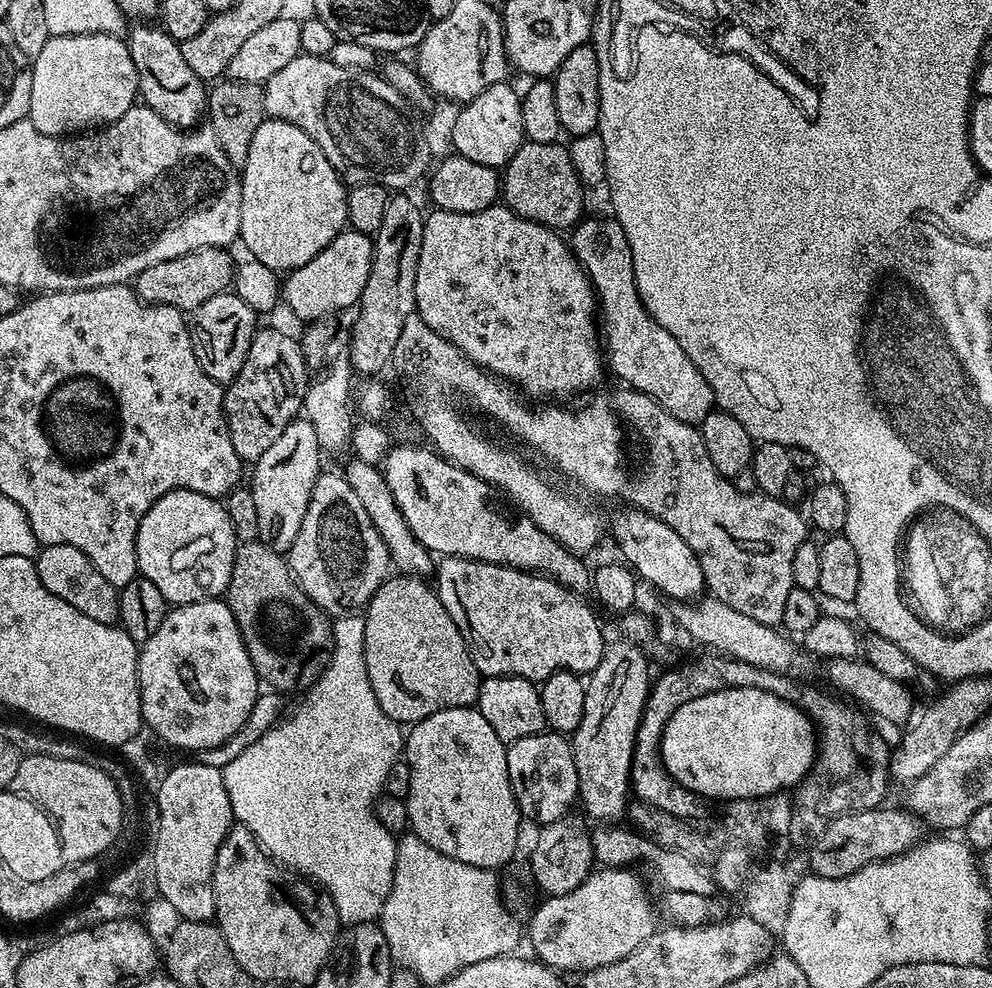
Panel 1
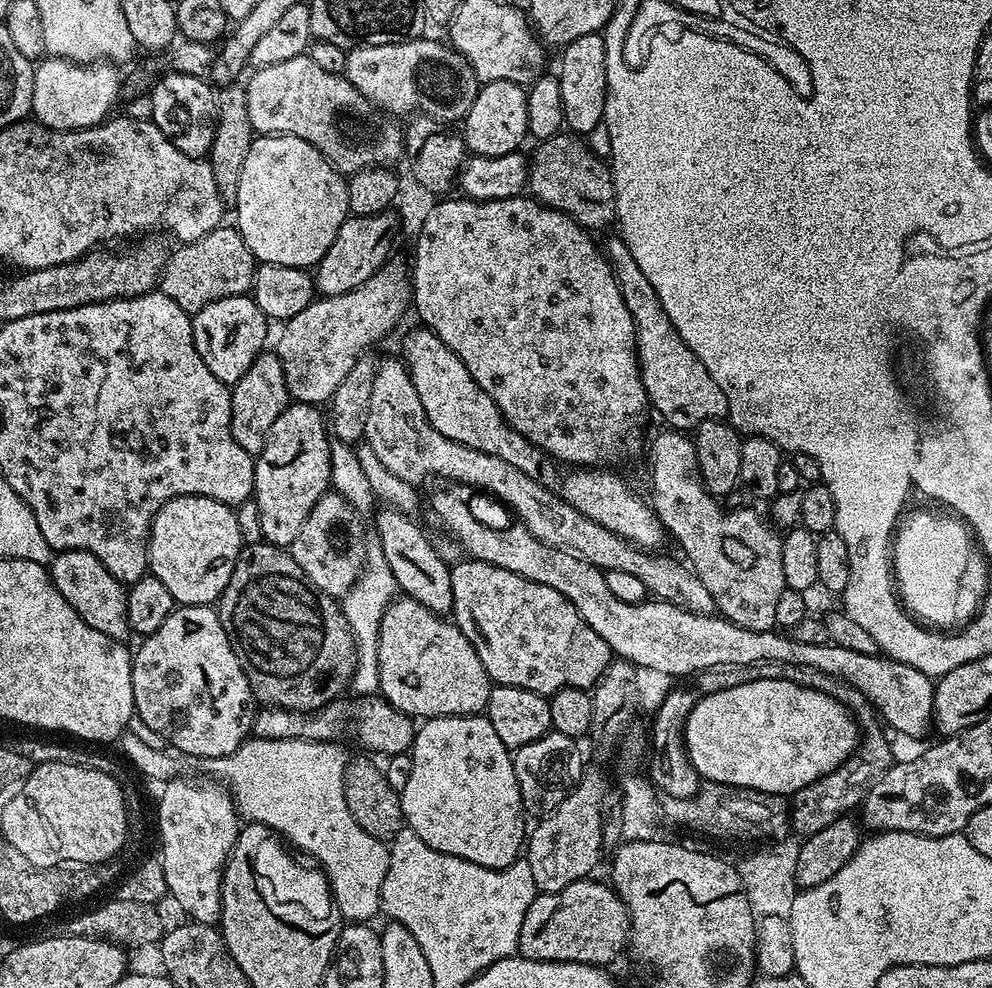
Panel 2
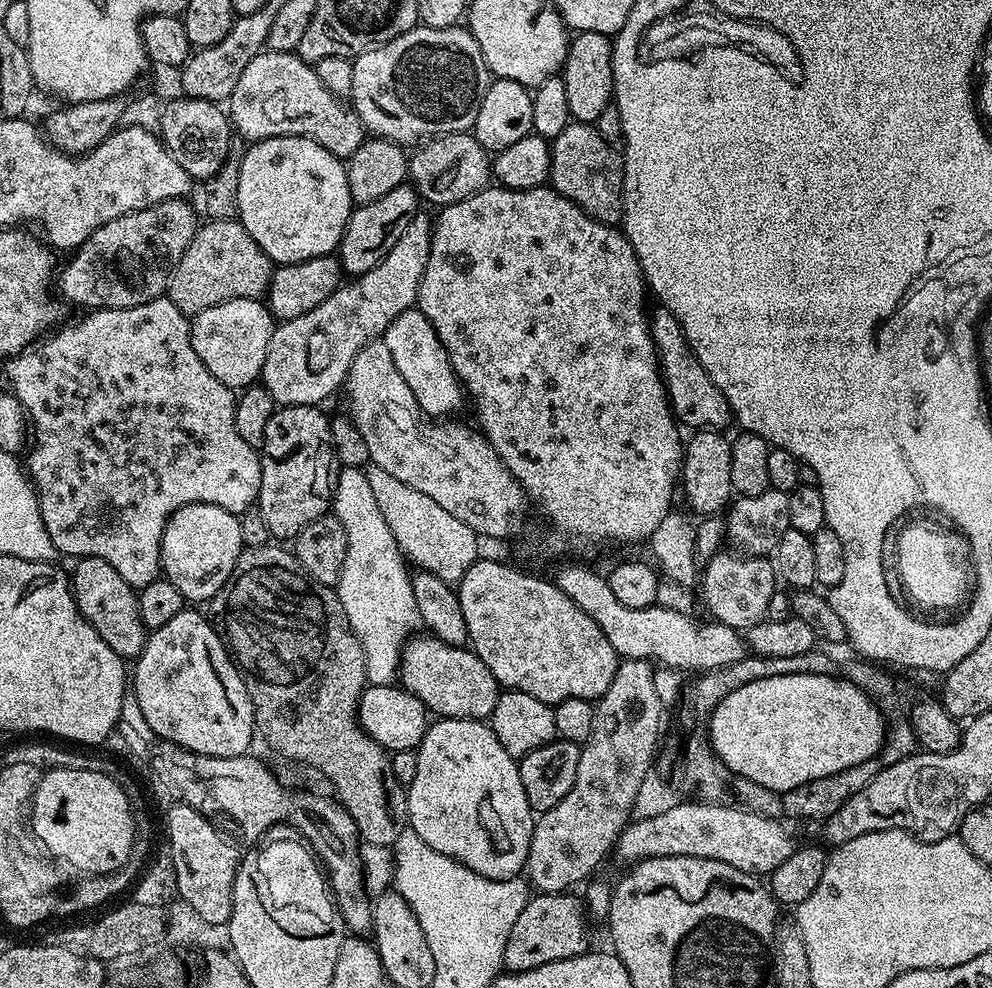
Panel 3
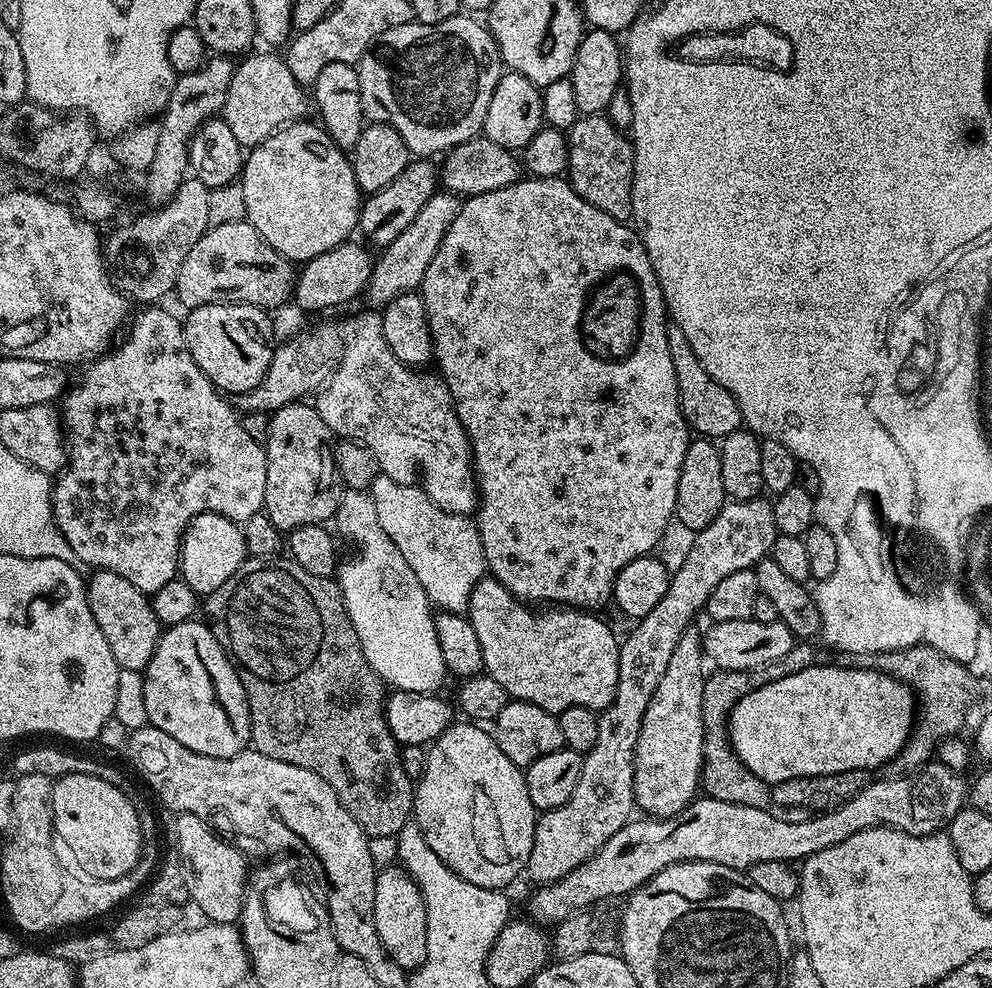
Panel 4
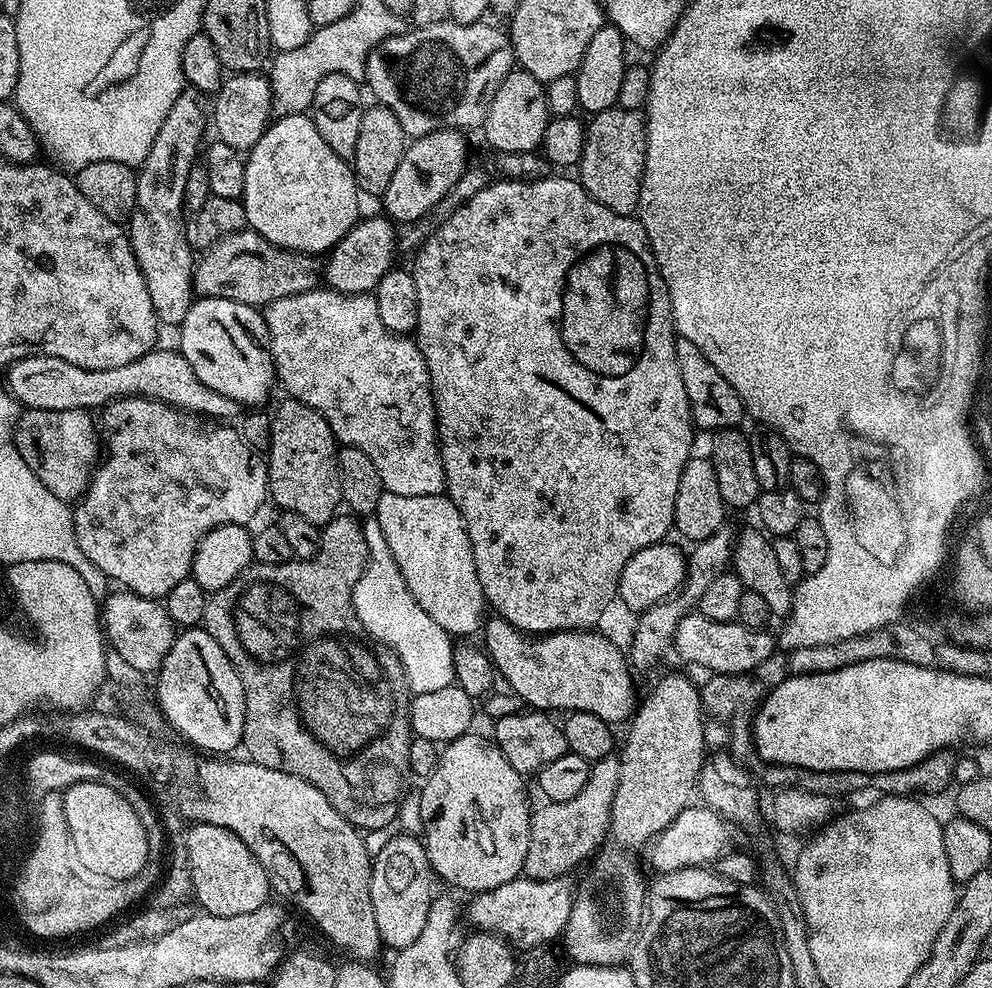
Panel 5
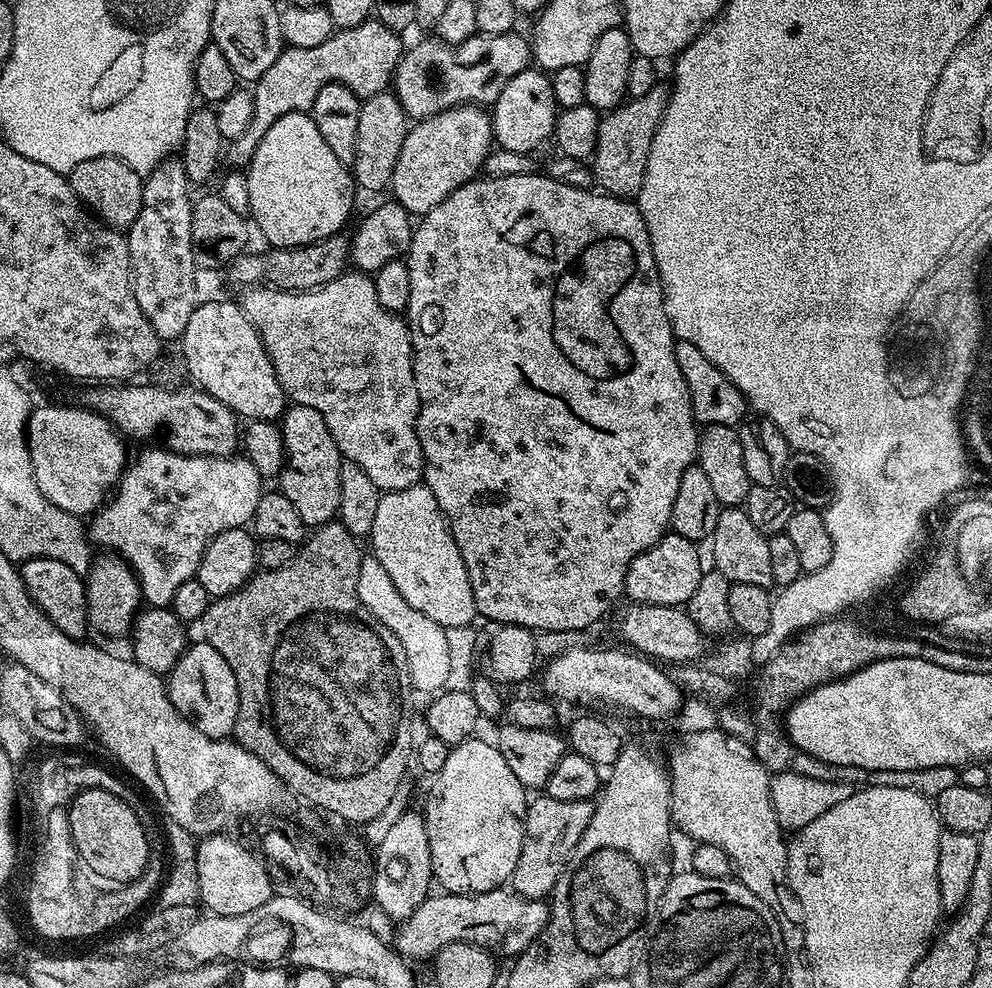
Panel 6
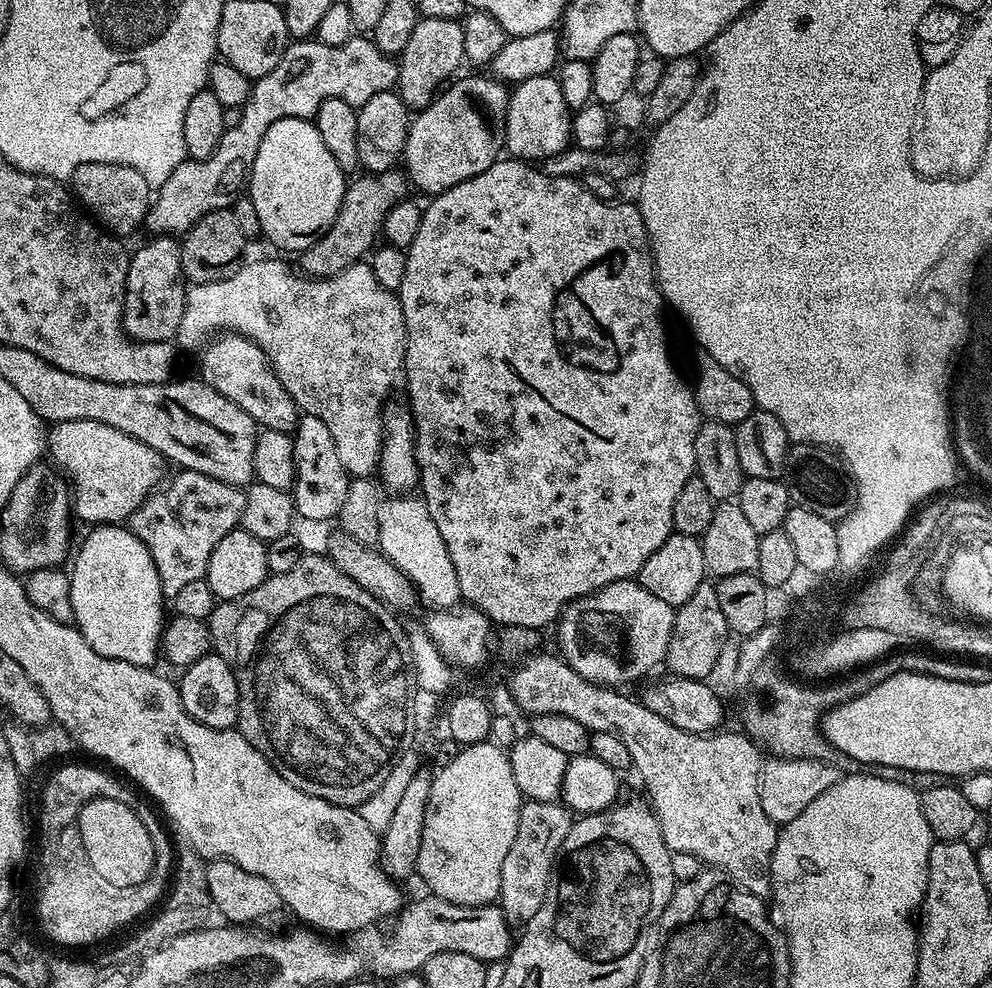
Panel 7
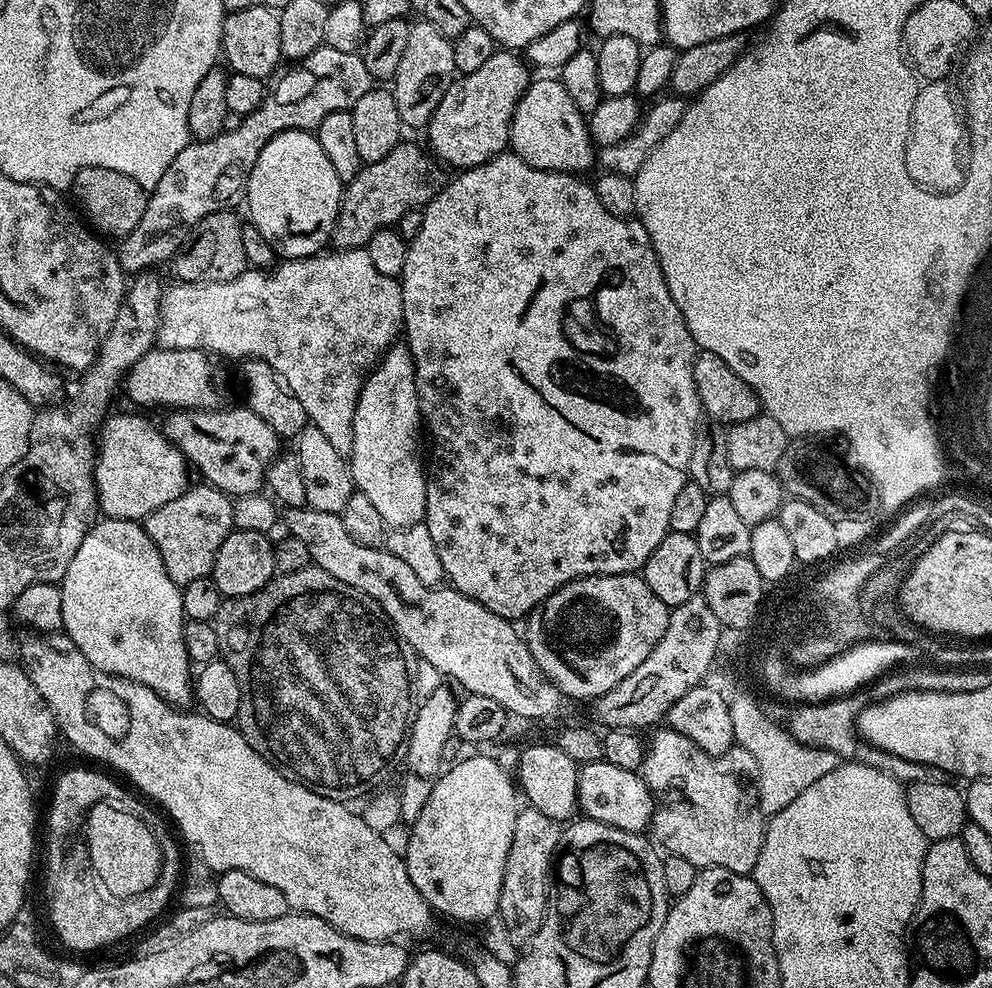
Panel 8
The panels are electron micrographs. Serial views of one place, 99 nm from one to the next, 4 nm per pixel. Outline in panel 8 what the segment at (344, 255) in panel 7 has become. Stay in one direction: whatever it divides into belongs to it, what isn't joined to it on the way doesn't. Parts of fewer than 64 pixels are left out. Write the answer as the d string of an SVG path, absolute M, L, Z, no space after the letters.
M399 142L381 161L364 164L360 173L347 181L340 198L340 213L332 227L333 249L363 248L379 228L399 225L407 211L423 209L442 187L441 165L423 147Z

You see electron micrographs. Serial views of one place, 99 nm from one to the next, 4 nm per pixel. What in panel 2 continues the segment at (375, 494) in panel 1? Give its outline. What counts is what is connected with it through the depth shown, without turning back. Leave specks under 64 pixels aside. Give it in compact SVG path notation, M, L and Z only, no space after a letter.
M384 506L376 514L375 535L382 546L382 554L386 554L386 562L390 566L390 574L394 574L397 589L414 602L422 602L422 606L426 606L431 612L447 617L454 606L449 561L441 556L437 546L435 548L424 537L423 530L411 520L413 517L409 513L397 507Z

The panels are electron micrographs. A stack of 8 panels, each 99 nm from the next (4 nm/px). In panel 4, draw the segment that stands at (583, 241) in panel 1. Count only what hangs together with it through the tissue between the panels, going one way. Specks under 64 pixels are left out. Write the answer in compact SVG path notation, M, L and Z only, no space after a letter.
M675 326L668 329L670 342L670 358L674 358L674 374L678 378L678 398L680 409L686 418L689 429L704 438L723 438L742 428L742 417L738 402L698 362L694 350L690 350L690 342L686 342L686 334Z

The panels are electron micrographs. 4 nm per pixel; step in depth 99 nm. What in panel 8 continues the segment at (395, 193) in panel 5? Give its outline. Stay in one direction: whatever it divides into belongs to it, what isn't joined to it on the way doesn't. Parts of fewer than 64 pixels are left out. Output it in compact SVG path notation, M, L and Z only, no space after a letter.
M497 50L479 70L457 75L446 90L446 94L442 94L438 110L434 110L430 122L426 125L429 144L427 147L441 165L449 164L450 167L456 168L452 170L473 168L486 163L487 160L493 160L509 147L514 110L530 83L529 65L521 57L520 61L516 56L519 55L512 50Z

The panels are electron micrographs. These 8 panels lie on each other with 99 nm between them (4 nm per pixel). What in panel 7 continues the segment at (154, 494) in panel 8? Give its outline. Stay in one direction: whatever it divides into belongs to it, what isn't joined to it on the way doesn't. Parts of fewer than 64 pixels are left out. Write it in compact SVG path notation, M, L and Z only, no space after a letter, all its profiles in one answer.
M74 420L53 423L46 432L46 456L49 456L47 459L55 465L60 475L65 477L70 485L71 511L75 519L85 520L88 526L123 525L131 521L134 510L138 510L144 499L161 487L165 479L166 461L158 451L151 449L145 442L140 442L138 438L104 422Z

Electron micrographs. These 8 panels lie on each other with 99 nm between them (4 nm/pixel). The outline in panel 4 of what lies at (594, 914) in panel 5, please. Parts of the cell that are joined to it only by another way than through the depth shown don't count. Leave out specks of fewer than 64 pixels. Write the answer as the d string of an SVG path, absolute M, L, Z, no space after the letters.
M693 626L680 636L670 666L654 690L650 706L642 718L642 730L634 762L634 794L636 808L652 818L677 816L697 799L703 766L702 698L706 656L702 651L702 632Z

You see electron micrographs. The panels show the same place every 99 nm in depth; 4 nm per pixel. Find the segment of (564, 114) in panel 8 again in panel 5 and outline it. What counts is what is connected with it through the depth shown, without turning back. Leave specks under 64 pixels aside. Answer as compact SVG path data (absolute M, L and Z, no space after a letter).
M514 70L498 86L482 121L482 133L497 153L512 151L535 152L544 143L546 126L550 119L544 84L528 72Z

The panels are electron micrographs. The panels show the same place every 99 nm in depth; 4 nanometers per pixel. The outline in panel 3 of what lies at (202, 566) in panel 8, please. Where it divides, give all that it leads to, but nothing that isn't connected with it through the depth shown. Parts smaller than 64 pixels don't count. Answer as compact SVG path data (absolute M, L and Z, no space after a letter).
M161 298L129 308L97 308L84 314L81 320L67 324L57 327L51 335L33 344L31 348L3 361L4 376L9 384L7 387L18 398L18 402L22 402L30 421L32 453L28 456L28 464L26 460L26 475L36 489L42 522L57 553L64 555L65 552L71 558L102 558L110 562L110 566L114 566L114 570L118 570L122 578L126 578L128 585L139 590L161 575L162 534L166 530L166 522L182 505L213 504L222 506L222 510L227 512L239 514L259 501L262 486L260 452L252 448L250 442L243 440L242 434L238 434L238 426L234 426L237 393L218 382L218 378L214 378L214 374L206 370L202 358L194 354L189 317L182 310L178 310L172 300Z

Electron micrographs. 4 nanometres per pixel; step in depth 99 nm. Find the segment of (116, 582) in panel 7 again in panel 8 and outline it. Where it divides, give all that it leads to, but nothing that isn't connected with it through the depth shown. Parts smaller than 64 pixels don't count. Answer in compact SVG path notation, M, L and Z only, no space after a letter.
M97 519L88 529L86 538L82 538L82 546L78 546L78 551L74 554L70 566L66 566L66 574L60 580L58 587L62 594L62 622L64 623L62 631L74 642L74 646L78 646L78 650L84 655L86 662L90 662L95 668L111 676L121 676L127 680L138 682L142 686L150 686L150 690L159 694L167 704L181 710L187 709L193 703L194 672L190 667L184 645L186 617L182 610L182 588L181 585L174 583L170 574L166 574L166 566L162 566L162 554L158 554L158 546L154 546L150 534L146 534L143 523L134 520Z

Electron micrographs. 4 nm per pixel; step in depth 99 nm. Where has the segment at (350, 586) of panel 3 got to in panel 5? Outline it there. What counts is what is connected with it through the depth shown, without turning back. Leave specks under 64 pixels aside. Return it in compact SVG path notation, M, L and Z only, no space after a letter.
M374 518L365 519L362 527L368 543L368 566L352 591L352 605L357 618L373 641L390 648L400 659L408 687L413 693L430 694L430 690L442 690L442 686L450 686L456 678L453 637L415 601L399 572L397 562L391 556L378 521Z

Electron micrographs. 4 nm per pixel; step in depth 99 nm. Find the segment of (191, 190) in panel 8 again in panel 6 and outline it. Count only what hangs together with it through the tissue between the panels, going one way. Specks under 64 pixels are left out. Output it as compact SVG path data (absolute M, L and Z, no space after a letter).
M370 18L356 28L341 28L333 31L332 36L326 38L326 42L322 42L322 46L285 47L284 51L278 54L278 58L274 58L274 66L270 66L270 70L266 70L266 74L262 74L262 78L255 81L254 87L251 89L254 98L254 118L244 133L227 145L227 163L229 160L232 163L229 165L232 166L251 164L254 154L258 150L258 142L262 142L266 130L270 130L270 126L274 126L274 122L278 122L278 118L282 118L286 114L308 112L312 107L314 98L318 98L318 90L322 90L322 86L341 84L361 98L367 98L385 91L393 83L396 64L402 55L400 40L402 40L401 33L391 32L381 20Z

